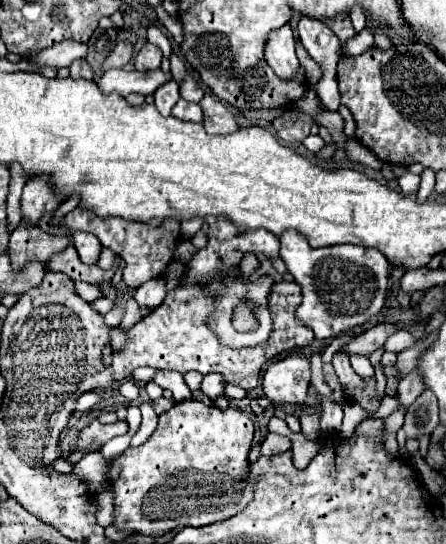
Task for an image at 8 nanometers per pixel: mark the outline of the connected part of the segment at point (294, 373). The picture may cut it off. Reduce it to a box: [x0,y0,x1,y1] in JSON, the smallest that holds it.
[263,355,309,403]

